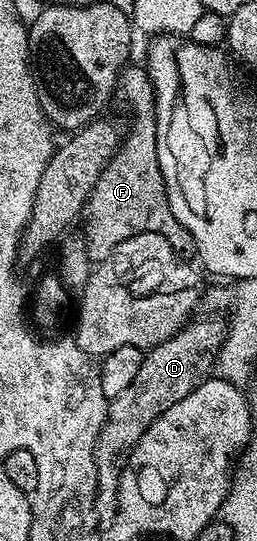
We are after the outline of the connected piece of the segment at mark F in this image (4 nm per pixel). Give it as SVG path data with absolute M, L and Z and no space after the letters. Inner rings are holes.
M128 64L119 71L117 98L131 109L131 127L128 130L126 127L118 152L109 159L103 175L97 180L95 191L87 197L85 213L81 218L81 234L87 244L87 255L92 260L107 258L117 244L141 232L157 232L165 236L165 240L169 240L175 253L180 256L194 255L193 236L185 232L177 216L173 216L173 208L169 208L165 180L157 160L155 89L142 65Z

